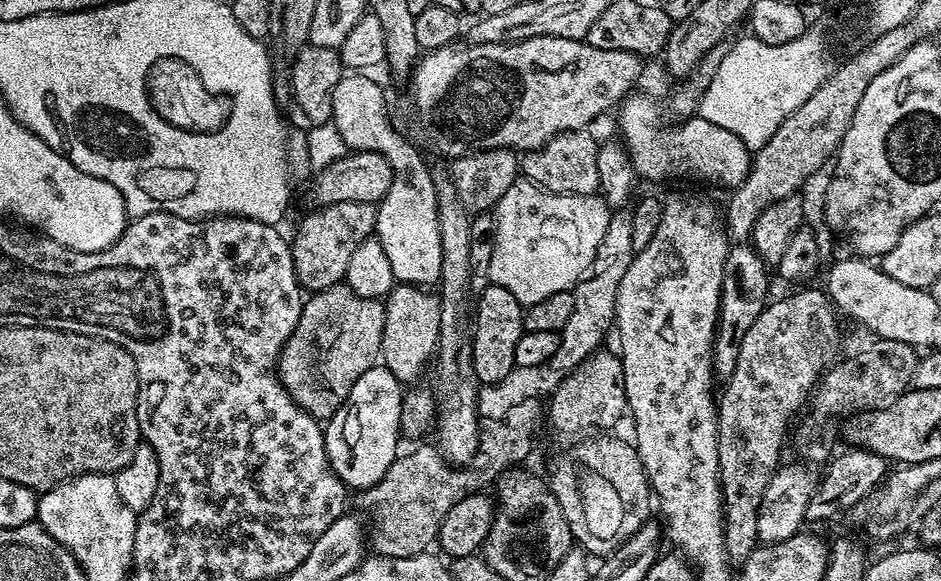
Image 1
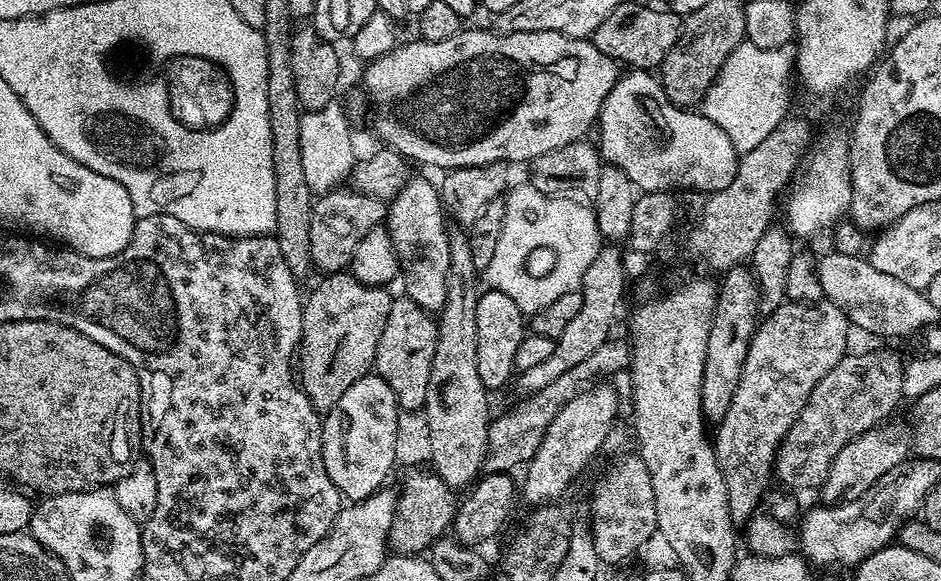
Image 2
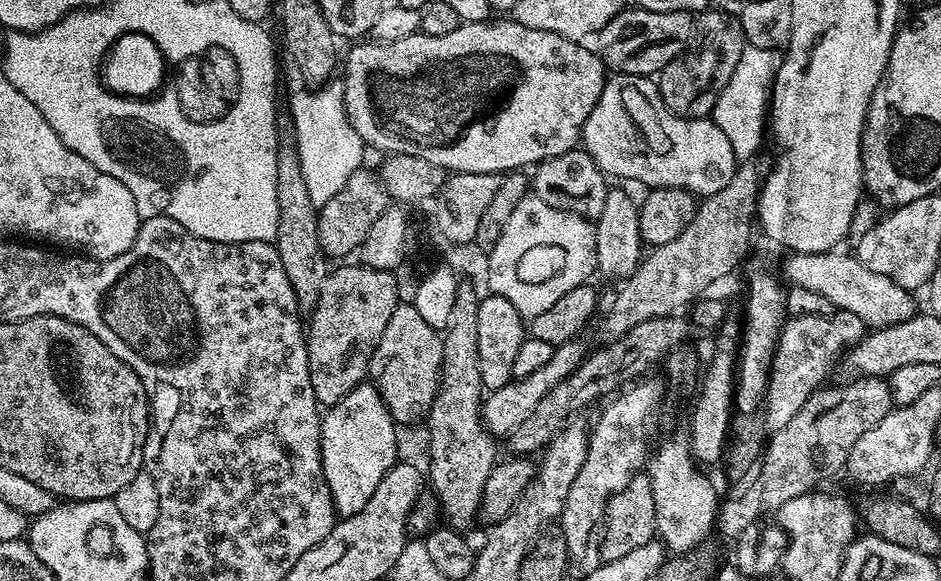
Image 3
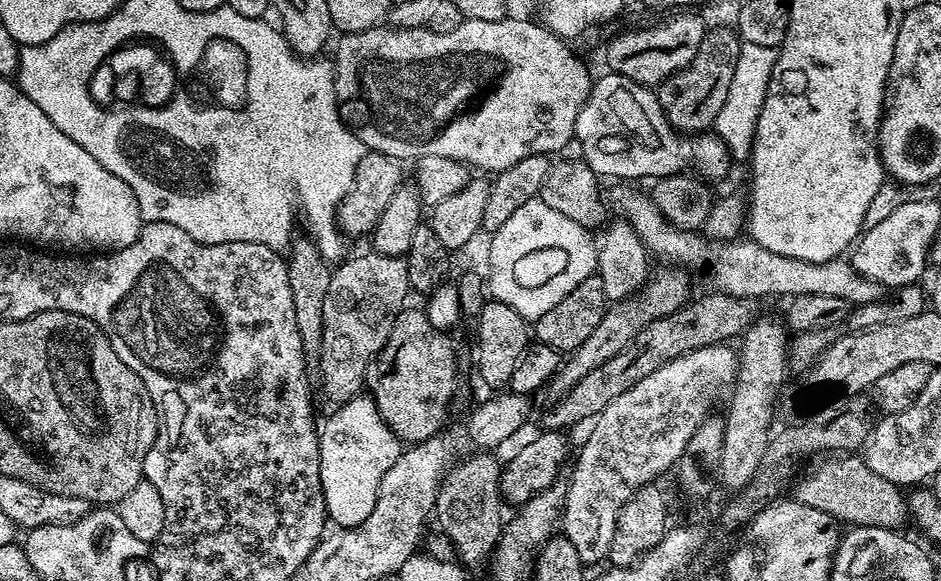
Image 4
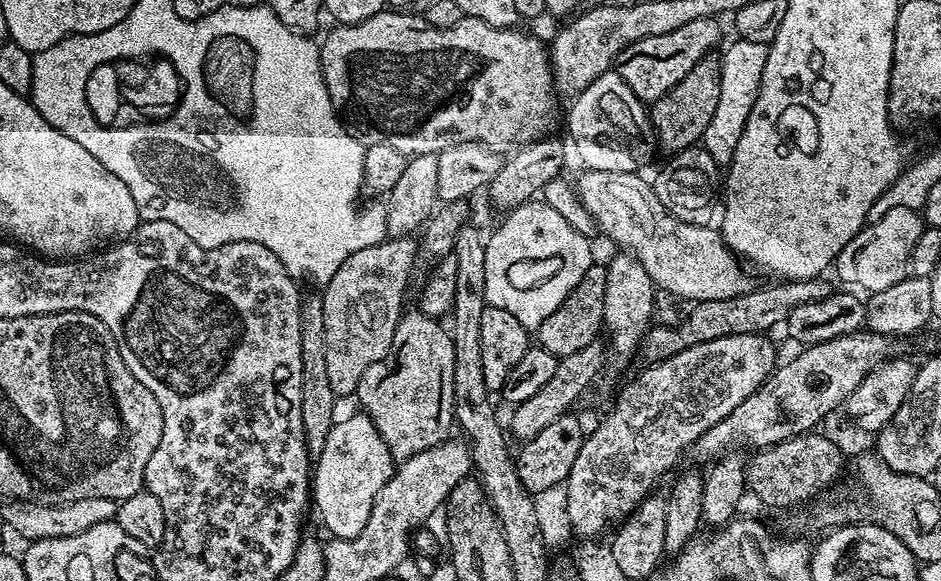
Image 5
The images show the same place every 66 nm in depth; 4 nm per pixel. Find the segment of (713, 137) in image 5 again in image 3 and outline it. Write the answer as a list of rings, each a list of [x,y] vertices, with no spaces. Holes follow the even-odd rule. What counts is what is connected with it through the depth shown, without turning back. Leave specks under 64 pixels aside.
[[[744,47],[742,58],[738,58],[738,66],[734,74],[730,74],[730,82],[726,82],[726,90],[718,94],[718,102],[714,106],[710,119],[726,134],[730,146],[734,146],[737,161],[748,162],[766,140],[766,121],[770,116],[772,84],[776,81],[776,71],[780,69],[781,53],[777,50]]]

